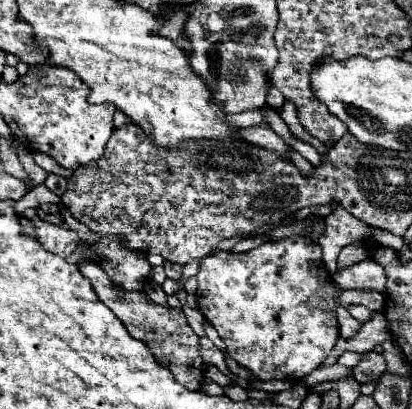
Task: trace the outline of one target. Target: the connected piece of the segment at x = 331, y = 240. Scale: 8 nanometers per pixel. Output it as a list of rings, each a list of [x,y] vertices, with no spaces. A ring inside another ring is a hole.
[[[332,203],[332,207],[334,207],[334,213],[326,217],[326,229],[318,239],[318,245],[324,251],[322,259],[330,275],[336,273],[336,259],[342,247],[350,243],[360,243],[360,241],[374,243],[372,229],[366,223],[362,223],[360,219],[356,219],[354,215],[350,215],[344,207],[336,203]]]

